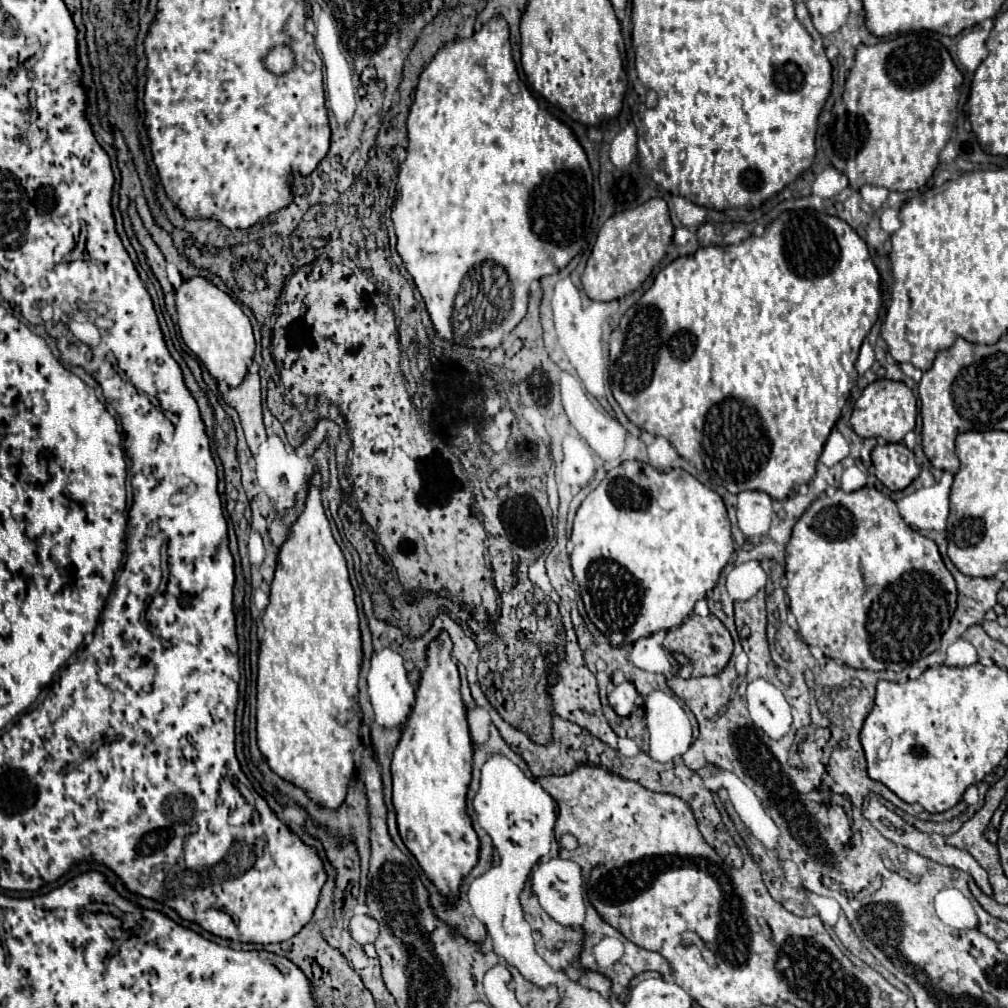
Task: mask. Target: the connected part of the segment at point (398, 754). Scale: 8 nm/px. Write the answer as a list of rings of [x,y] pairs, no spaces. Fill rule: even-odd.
[[[440,631],[436,639],[430,641],[428,645],[428,651],[426,651],[426,667],[420,675],[420,681],[418,681],[418,689],[416,689],[416,701],[414,701],[414,707],[402,727],[402,737],[398,741],[398,747],[394,751],[394,757],[392,757],[392,781],[394,781],[394,807],[396,807],[396,817],[398,817],[398,831],[400,831],[400,837],[404,841],[404,845],[410,849],[410,853],[418,859],[420,867],[424,869],[424,873],[428,875],[428,879],[440,889],[442,895],[446,895],[448,899],[454,899],[458,895],[458,887],[460,887],[460,881],[464,879],[464,875],[468,875],[468,871],[476,865],[476,859],[478,859],[478,849],[480,849],[480,843],[478,843],[478,837],[472,829],[472,821],[466,813],[466,791],[468,791],[468,785],[470,785],[470,779],[472,779],[472,737],[470,737],[470,731],[468,731],[468,723],[466,723],[466,707],[462,703],[462,695],[460,695],[460,677],[458,677],[458,669],[456,669],[456,663],[452,661],[452,641],[450,641],[450,635],[448,631]]]

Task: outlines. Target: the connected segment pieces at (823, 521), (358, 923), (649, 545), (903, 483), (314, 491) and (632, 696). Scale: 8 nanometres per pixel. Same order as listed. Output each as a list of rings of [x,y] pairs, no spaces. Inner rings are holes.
[[[862,487],[858,491],[852,493],[844,493],[840,489],[836,489],[830,495],[818,497],[812,505],[810,511],[806,511],[798,523],[792,529],[792,539],[786,545],[786,579],[788,579],[788,587],[786,587],[786,595],[790,599],[790,611],[794,613],[796,621],[798,621],[798,631],[802,633],[804,641],[808,645],[816,645],[824,651],[826,657],[830,659],[842,659],[848,667],[854,669],[872,669],[872,671],[902,671],[904,667],[916,663],[918,659],[934,653],[940,647],[940,637],[942,633],[948,629],[950,625],[950,617],[956,609],[956,581],[952,577],[952,573],[946,569],[940,551],[936,547],[934,541],[922,537],[920,533],[916,533],[914,529],[910,529],[898,509],[896,503],[882,495],[880,491],[876,491],[874,487]]]
[[[354,915],[350,921],[350,931],[360,945],[374,943],[380,935],[380,923],[368,915]]]
[[[624,461],[622,465],[618,465],[618,467],[614,467],[614,469],[610,469],[606,473],[604,481],[578,507],[576,517],[574,517],[574,525],[572,525],[570,541],[574,543],[574,551],[570,555],[572,571],[574,571],[576,583],[580,585],[586,613],[588,613],[590,621],[600,629],[600,633],[606,635],[606,639],[610,641],[612,647],[632,645],[642,637],[648,637],[648,635],[654,635],[654,633],[658,633],[662,629],[670,629],[670,627],[680,625],[690,615],[690,611],[694,609],[696,601],[704,599],[706,593],[714,589],[720,571],[724,569],[724,565],[728,563],[730,555],[734,553],[734,541],[732,541],[732,535],[730,535],[728,513],[726,513],[724,501],[720,499],[720,495],[716,491],[704,487],[698,479],[694,479],[684,469],[672,469],[670,473],[658,473],[650,465],[640,463],[640,461]]]
[[[886,443],[874,447],[872,463],[874,475],[890,491],[906,489],[920,475],[920,467],[904,443]]]
[[[314,469],[304,511],[292,523],[288,539],[280,545],[278,565],[270,589],[270,605],[262,615],[264,635],[258,651],[256,733],[258,747],[268,759],[272,771],[306,789],[316,803],[336,809],[346,797],[346,789],[354,773],[354,749],[360,743],[362,717],[358,707],[358,673],[362,663],[362,643],[346,559],[332,537],[320,491],[320,469]]]
[[[624,681],[612,689],[612,693],[608,695],[608,701],[612,703],[612,707],[618,715],[630,715],[630,711],[636,707],[634,705],[636,697],[638,697],[638,691],[636,691],[634,683]]]

